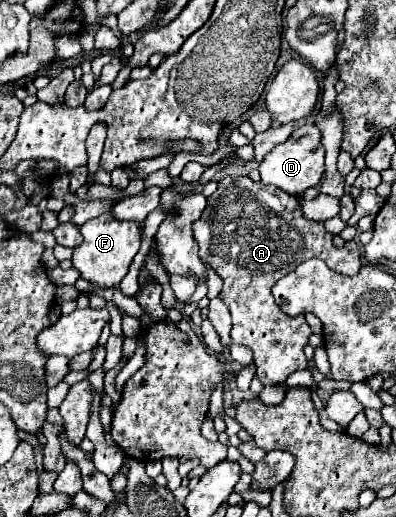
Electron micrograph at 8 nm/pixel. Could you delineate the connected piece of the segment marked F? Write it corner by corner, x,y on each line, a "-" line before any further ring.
105,212
93,220
87,220
81,226
81,234
83,234
83,242
77,248
73,248
73,256
71,256
73,268
79,270
81,278
91,282
93,286
101,286
101,288
119,286
121,278
127,274
129,264
141,246
139,224
121,222
113,218
111,212

